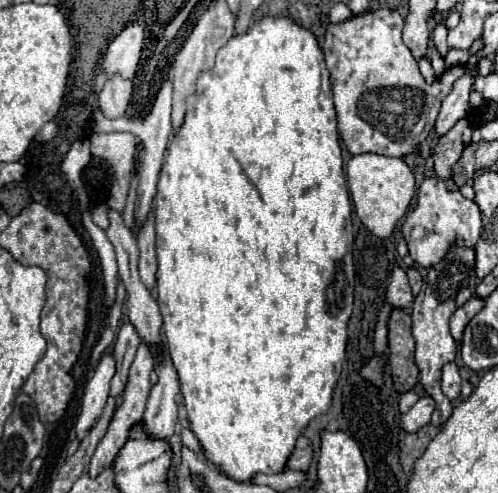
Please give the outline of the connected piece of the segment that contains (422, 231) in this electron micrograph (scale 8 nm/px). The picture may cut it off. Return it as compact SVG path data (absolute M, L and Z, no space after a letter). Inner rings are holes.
M427 177L419 187L417 199L417 207L407 213L401 231L409 255L419 267L431 269L435 263L441 263L447 257L447 251L455 245L475 247L481 237L481 213L475 201L465 199L459 191L449 191L445 181L439 177Z

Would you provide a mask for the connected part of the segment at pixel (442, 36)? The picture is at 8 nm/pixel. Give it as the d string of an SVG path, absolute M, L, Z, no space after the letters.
M441 21L441 23L437 23L437 27L435 27L435 31L433 31L433 43L435 43L435 47L439 49L439 53L445 57L447 55L447 43L445 43L445 39L447 39L447 27L445 27L445 23Z

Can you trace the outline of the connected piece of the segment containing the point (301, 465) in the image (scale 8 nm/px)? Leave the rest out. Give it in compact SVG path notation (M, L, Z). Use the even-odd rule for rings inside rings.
M299 437L297 443L295 443L295 449L287 461L287 469L293 469L293 471L307 471L311 463L311 445L305 437Z

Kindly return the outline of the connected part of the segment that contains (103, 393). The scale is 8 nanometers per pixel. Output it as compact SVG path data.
M105 353L101 357L101 363L93 375L93 379L85 387L85 395L81 401L81 415L77 419L77 437L83 439L89 429L95 425L97 417L103 413L105 401L109 397L109 383L115 375L115 353Z

